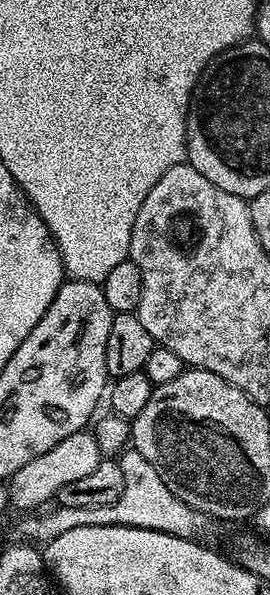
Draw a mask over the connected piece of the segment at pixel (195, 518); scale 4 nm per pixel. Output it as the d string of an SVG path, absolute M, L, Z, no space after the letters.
M125 448L118 457L122 467L122 476L125 485L122 486L122 495L114 503L106 503L102 507L66 507L60 505L56 509L49 508L49 513L41 512L39 515L24 515L16 525L17 538L28 543L35 543L43 547L49 541L58 539L66 531L74 531L74 527L86 527L87 525L125 525L126 527L138 527L139 529L153 529L159 533L169 533L175 537L189 539L199 538L204 529L206 518L197 509L191 509L166 483L162 483L162 475L142 459L142 455L136 449Z

